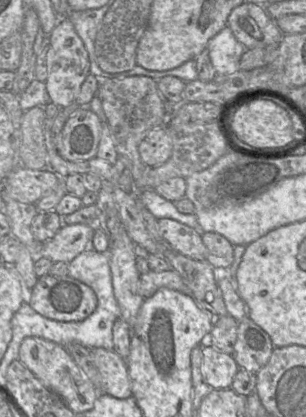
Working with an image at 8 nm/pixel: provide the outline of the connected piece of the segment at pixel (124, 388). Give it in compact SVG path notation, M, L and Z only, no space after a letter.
M92 348L93 361L100 374L100 390L112 397L125 399L132 396L126 360L113 350Z

